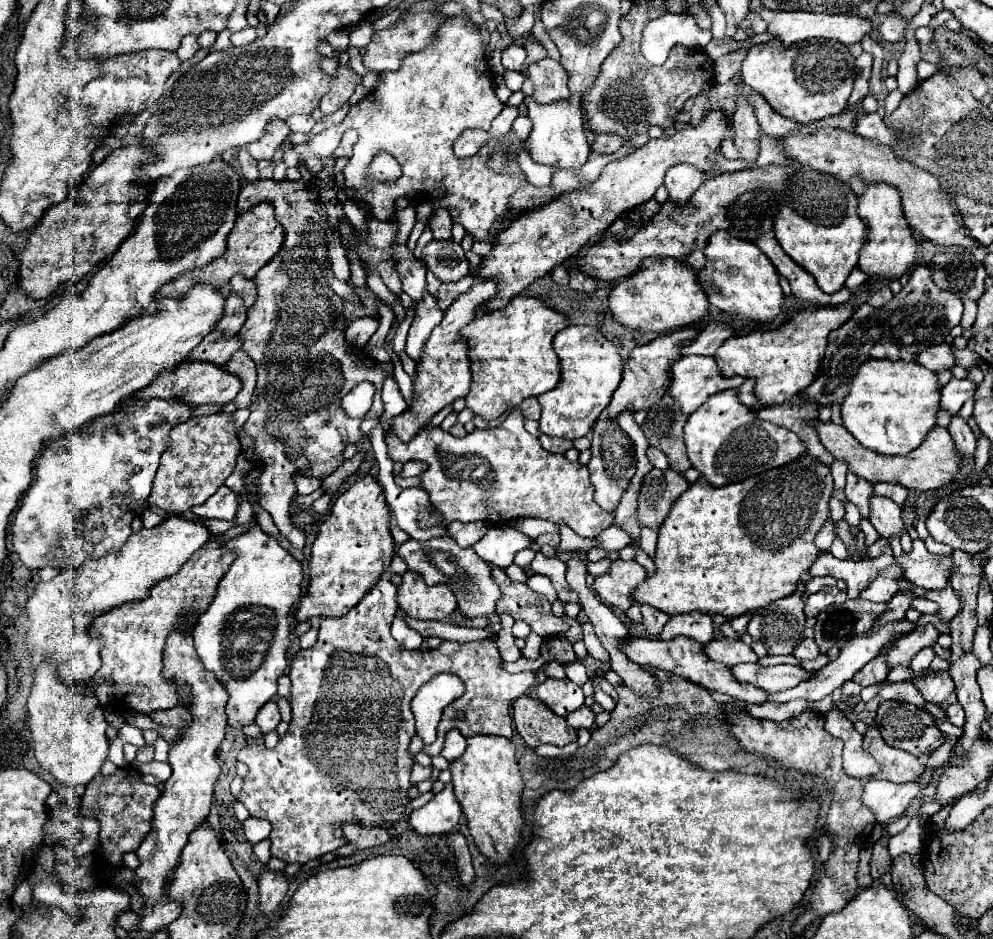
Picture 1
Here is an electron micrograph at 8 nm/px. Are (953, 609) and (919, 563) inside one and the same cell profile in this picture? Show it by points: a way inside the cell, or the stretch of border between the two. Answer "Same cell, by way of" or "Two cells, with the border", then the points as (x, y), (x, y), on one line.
Two cells, with the border (902, 578), (909, 581), (909, 583), (911, 583), (913, 586), (925, 589), (941, 590), (944, 589), (948, 584), (950, 584)

